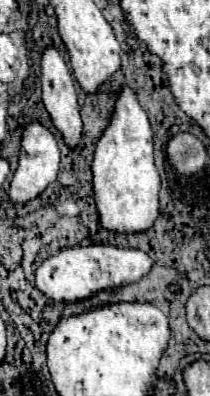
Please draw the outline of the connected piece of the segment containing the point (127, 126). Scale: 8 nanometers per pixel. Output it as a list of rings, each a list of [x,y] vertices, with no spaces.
[[[121,87],[109,125],[93,153],[93,191],[101,225],[119,233],[147,231],[159,215],[159,173],[153,163],[153,131],[147,113],[129,87]]]

